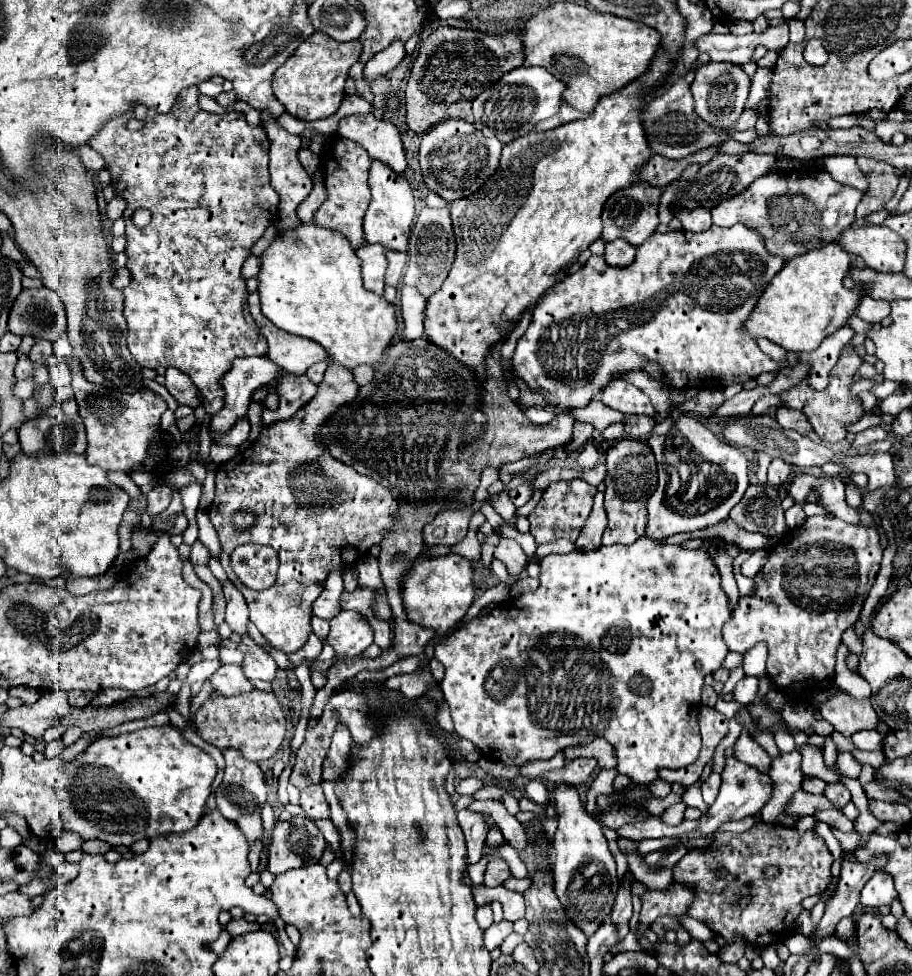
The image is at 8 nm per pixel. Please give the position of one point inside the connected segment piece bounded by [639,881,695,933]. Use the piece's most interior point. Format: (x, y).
(674, 901)

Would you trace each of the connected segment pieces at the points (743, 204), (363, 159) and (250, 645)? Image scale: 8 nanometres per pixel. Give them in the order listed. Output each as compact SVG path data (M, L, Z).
M797 167L755 179L743 193L721 201L711 215L717 227L743 223L759 231L771 253L791 259L837 241L841 231L855 221L855 207L861 197L859 189L835 181L823 167Z
M337 137L331 141L331 153L327 155L323 167L325 167L323 175L325 175L327 199L315 215L315 223L339 231L357 249L363 243L363 213L367 211L367 205L371 201L371 191L367 185L371 157L359 143Z
M241 637L239 649L245 655L243 673L247 675L247 679L251 679L251 681L255 681L255 679L273 681L275 679L277 665L275 665L273 657L267 651L263 651L251 637Z

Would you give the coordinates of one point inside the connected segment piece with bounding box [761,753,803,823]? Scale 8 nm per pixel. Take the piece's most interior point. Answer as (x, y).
(786, 772)

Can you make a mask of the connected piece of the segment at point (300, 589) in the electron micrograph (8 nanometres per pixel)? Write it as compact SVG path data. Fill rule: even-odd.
M329 365L325 371L323 381L319 383L317 395L305 403L291 419L279 421L273 427L263 427L255 445L251 449L237 453L233 459L225 463L225 477L223 479L223 463L217 467L217 479L215 479L215 499L209 505L207 513L217 529L219 541L223 545L223 557L221 565L227 571L227 577L237 583L237 577L231 569L231 553L235 547L245 543L259 543L269 545L277 549L281 565L277 581L267 591L249 591L239 589L249 605L251 621L257 625L257 629L265 635L265 639L283 653L293 653L307 643L311 635L311 605L317 599L317 595L323 591L327 575L331 571L343 573L345 567L353 563L353 557L343 557L345 553L369 553L371 547L379 547L385 533L393 529L393 519L399 509L399 503L395 497L391 497L391 491L383 487L381 483L373 481L371 477L361 477L353 467L345 465L343 461L337 461L331 457L329 451L323 449L321 441L321 427L337 413L339 407L351 403L359 393L359 385L353 379L353 373L343 369L341 365ZM239 509L249 509L257 515L255 527L249 531L235 531L229 523L231 515Z

